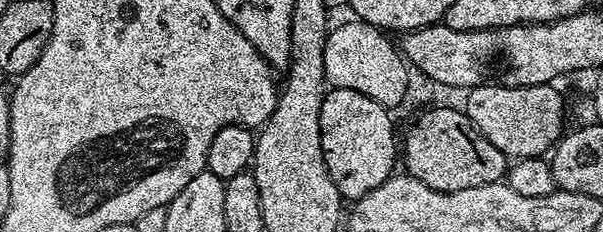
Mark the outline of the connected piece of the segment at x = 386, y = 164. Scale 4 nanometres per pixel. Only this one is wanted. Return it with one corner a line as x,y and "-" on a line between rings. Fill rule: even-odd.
331,87
323,96
321,149
325,153
325,165
329,169
329,177
333,177
333,185
337,185
339,194
344,200
354,201
365,197
382,185
386,179
391,178
396,170
397,139
395,143
395,127
391,124
391,115
392,112
388,108
382,107
377,101
373,101
373,98
357,92
356,89

